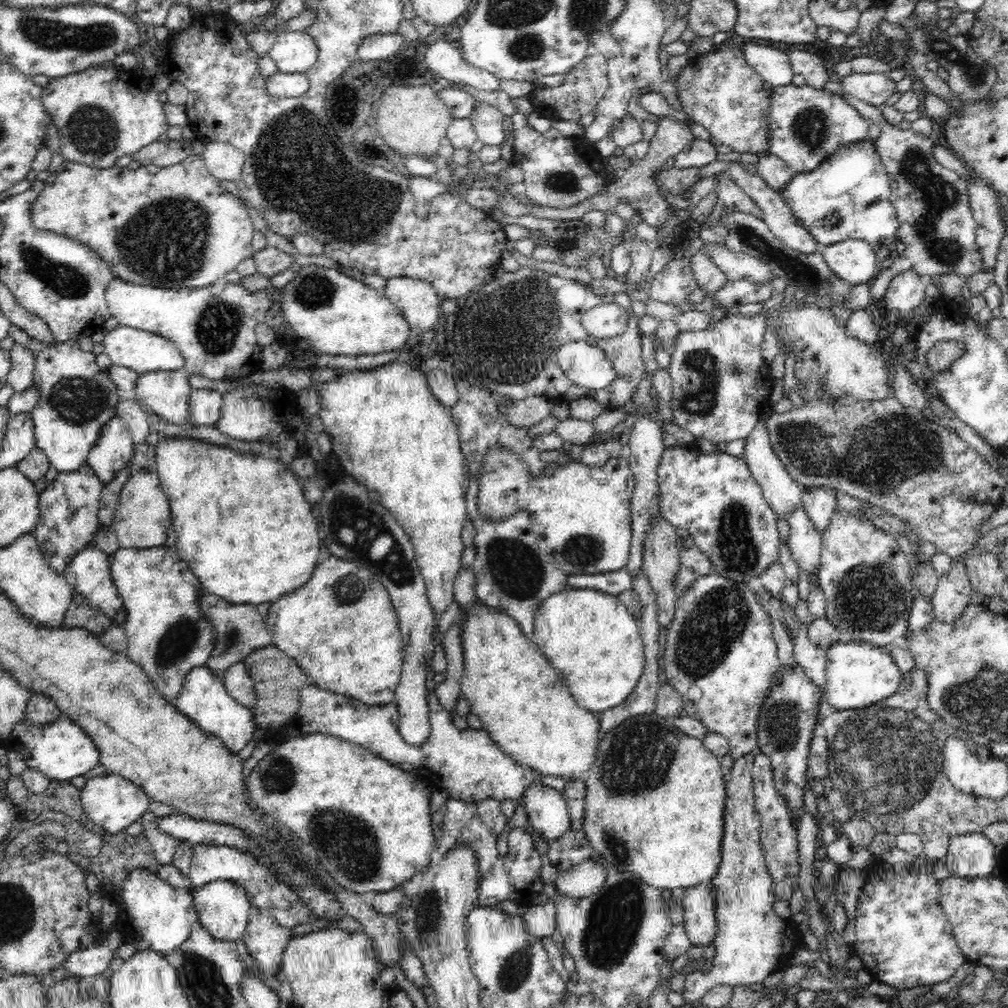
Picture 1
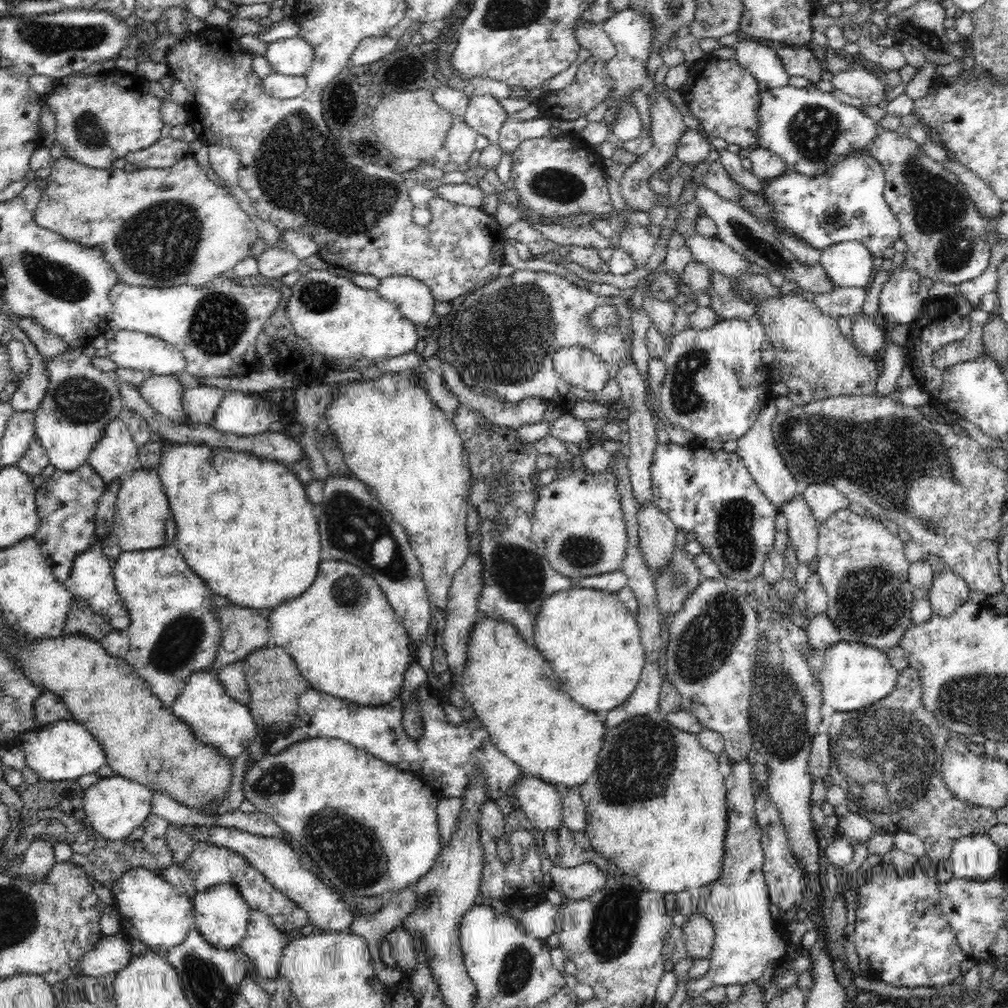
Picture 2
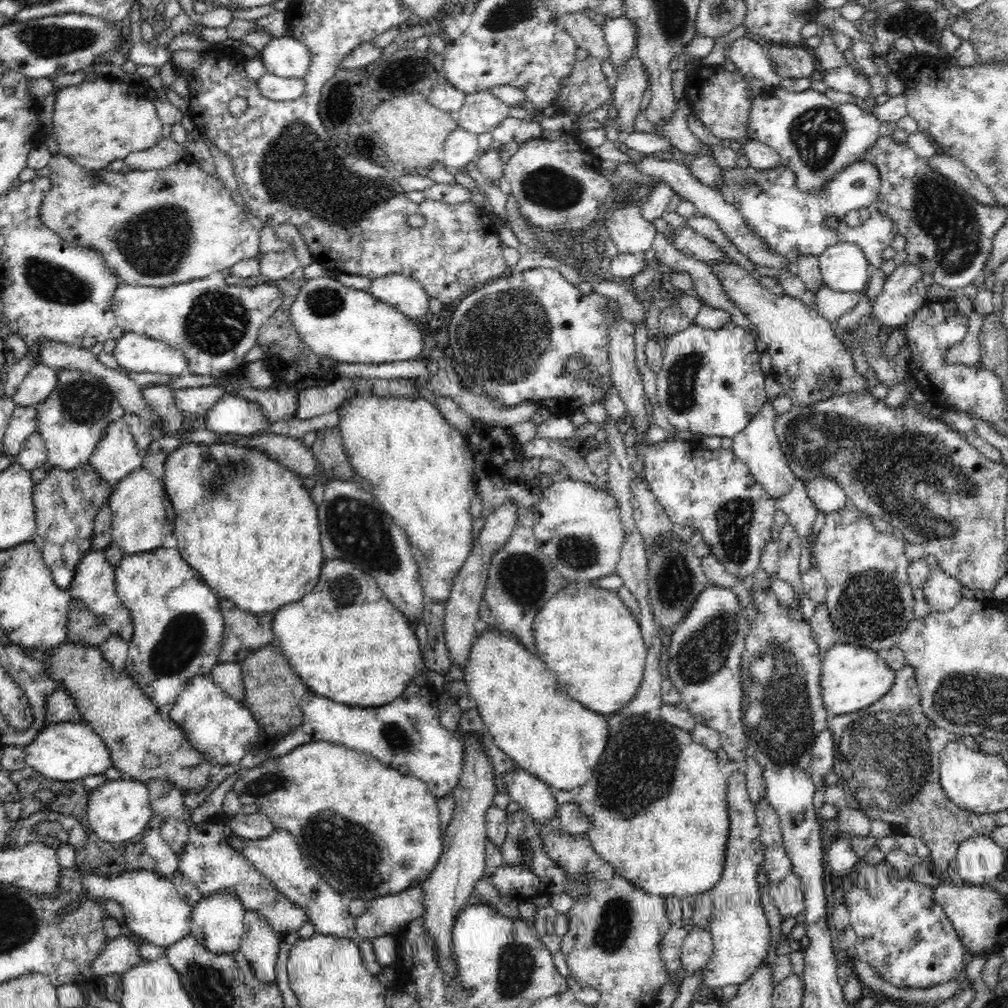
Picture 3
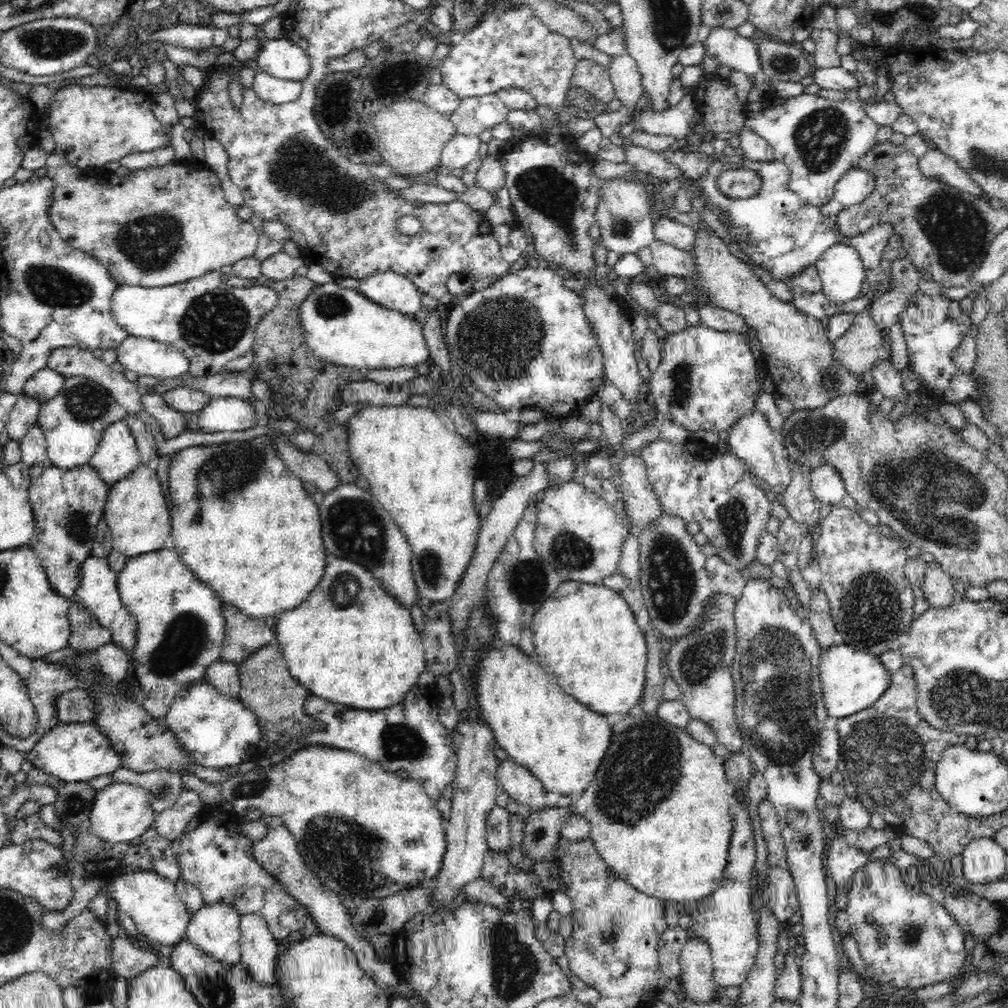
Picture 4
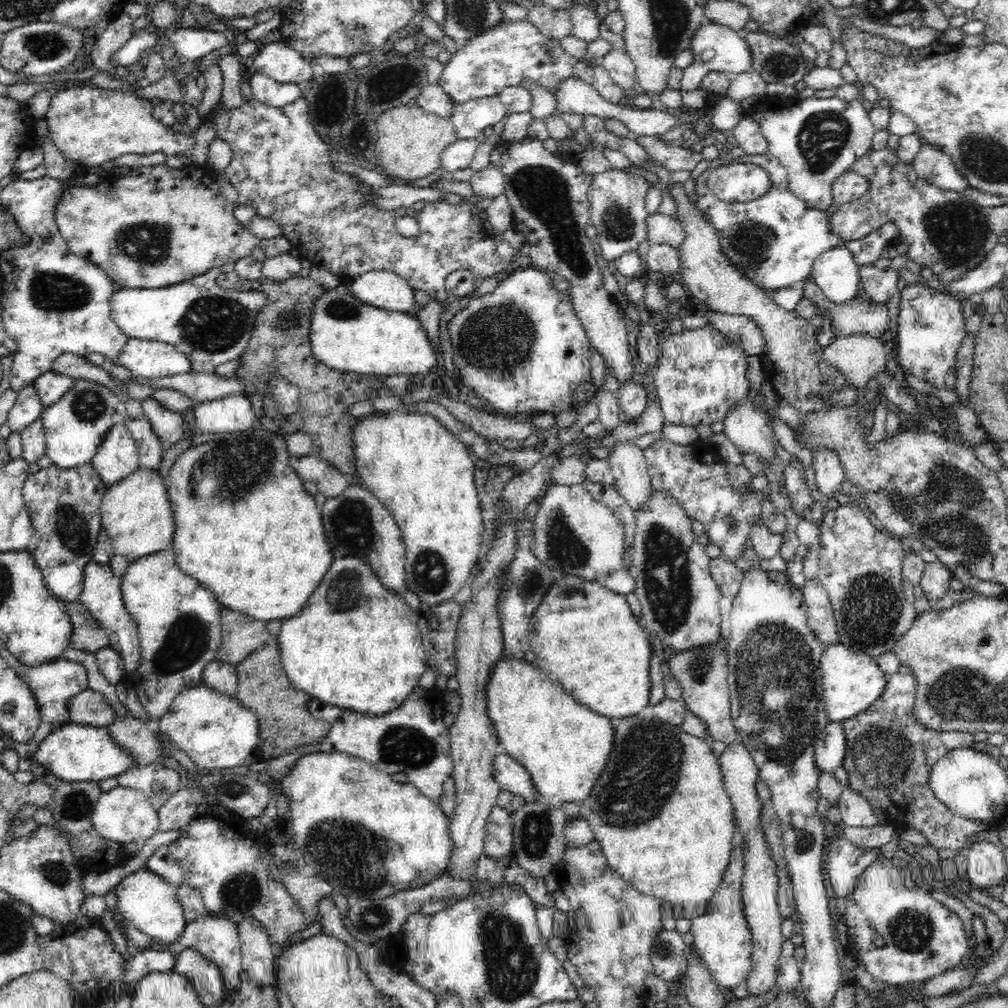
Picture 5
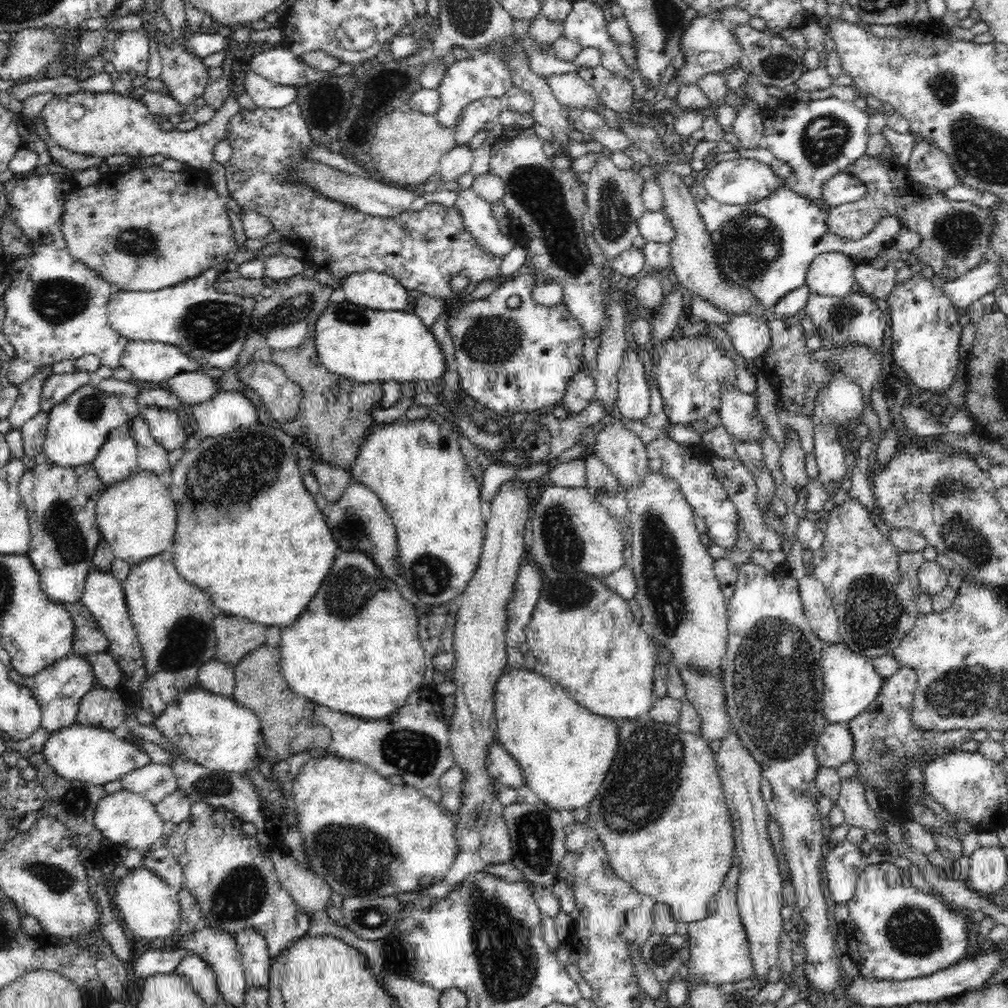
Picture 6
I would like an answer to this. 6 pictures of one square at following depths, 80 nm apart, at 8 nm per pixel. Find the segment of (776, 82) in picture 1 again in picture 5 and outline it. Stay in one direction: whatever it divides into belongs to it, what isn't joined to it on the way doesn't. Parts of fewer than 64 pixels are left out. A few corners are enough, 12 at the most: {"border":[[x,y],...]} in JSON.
{"border":[[709,22],[690,40],[693,62],[680,90],[700,88],[709,72],[752,72],[739,31]]}

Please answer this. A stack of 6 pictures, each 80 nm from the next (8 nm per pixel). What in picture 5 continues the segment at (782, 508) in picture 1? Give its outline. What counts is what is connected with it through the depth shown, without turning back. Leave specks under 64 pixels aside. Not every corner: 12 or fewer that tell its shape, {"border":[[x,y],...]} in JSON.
{"border":[[750,395],[728,410],[723,432],[740,455],[767,466],[777,438]]}

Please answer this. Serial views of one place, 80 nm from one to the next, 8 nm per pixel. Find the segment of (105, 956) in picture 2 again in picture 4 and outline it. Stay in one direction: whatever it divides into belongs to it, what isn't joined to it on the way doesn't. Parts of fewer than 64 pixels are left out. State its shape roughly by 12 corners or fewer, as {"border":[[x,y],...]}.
{"border":[[123,933],[113,939],[114,974],[126,979],[169,958],[136,948]]}

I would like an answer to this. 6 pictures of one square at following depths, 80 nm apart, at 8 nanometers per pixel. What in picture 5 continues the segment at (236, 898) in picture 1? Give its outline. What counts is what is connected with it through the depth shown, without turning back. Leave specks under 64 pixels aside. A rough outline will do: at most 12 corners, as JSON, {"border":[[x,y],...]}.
{"border":[[206,912],[168,945],[194,949],[214,962],[226,990],[243,972],[237,924]]}

